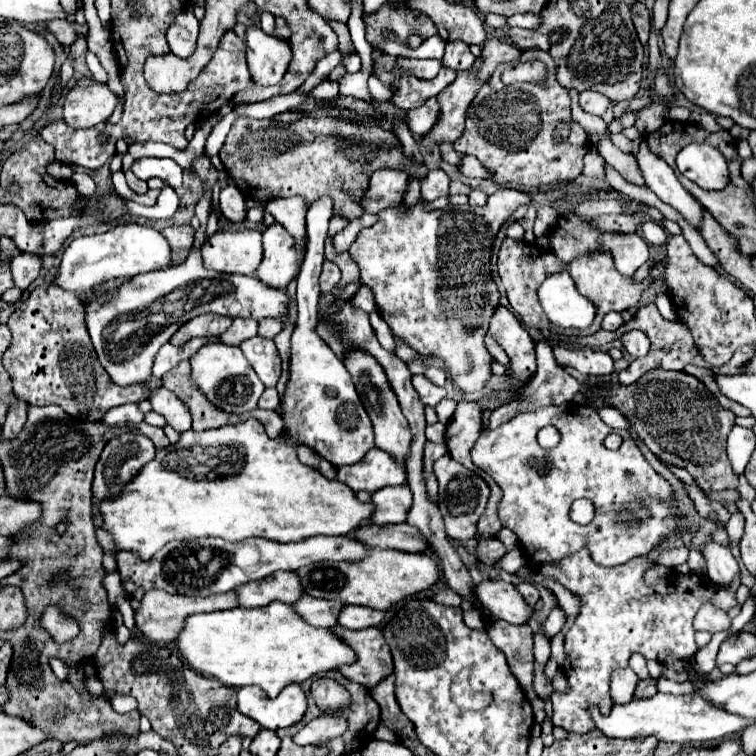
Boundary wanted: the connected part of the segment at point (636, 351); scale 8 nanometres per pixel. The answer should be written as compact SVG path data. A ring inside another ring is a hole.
M628 331L622 335L624 349L632 357L644 357L650 351L650 339L642 331Z

